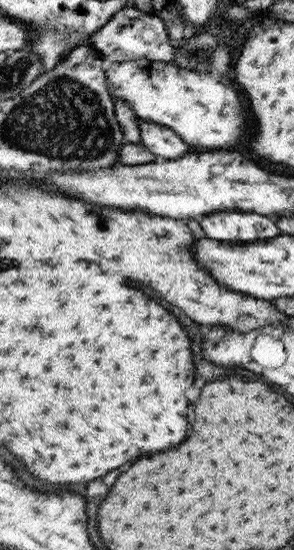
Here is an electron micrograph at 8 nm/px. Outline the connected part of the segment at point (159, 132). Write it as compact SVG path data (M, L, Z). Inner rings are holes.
M138 120L142 143L159 160L179 159L189 155L189 145L167 126Z

